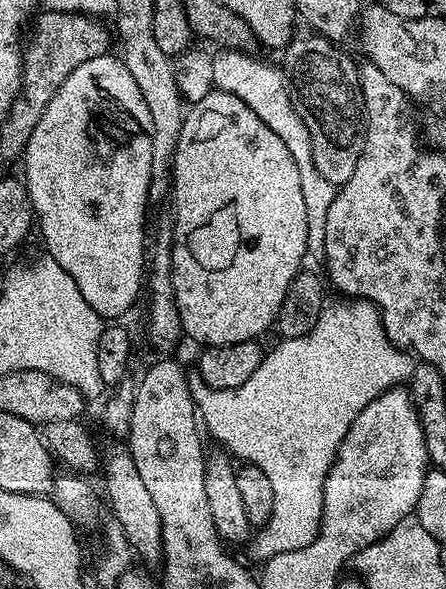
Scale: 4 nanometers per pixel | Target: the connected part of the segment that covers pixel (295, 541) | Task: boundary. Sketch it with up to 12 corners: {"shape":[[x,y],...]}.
{"shape":[[357,298],[201,423],[275,495],[262,558],[306,548],[352,422],[415,357]]}

